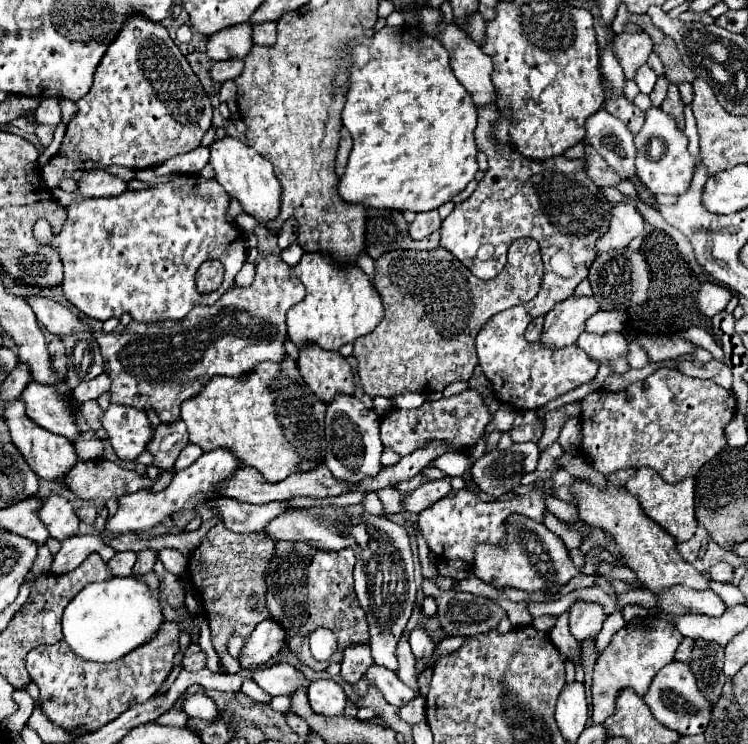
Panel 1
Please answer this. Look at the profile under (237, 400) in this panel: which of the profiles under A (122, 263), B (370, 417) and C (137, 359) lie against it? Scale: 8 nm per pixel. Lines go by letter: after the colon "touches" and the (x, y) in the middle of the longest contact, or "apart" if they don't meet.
A: apart
B: touches (323, 425)
C: touches (229, 376)

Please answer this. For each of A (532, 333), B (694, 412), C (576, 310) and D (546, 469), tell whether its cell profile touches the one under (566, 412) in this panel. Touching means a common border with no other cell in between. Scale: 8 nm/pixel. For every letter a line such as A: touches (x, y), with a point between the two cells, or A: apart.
A: apart
B: touches (581, 409)
C: apart
D: touches (549, 444)

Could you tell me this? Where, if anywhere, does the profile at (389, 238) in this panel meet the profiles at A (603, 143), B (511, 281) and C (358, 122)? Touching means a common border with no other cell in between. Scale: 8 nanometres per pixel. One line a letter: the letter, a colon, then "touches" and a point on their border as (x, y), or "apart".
A: apart
B: touches (406, 249)
C: touches (384, 209)

